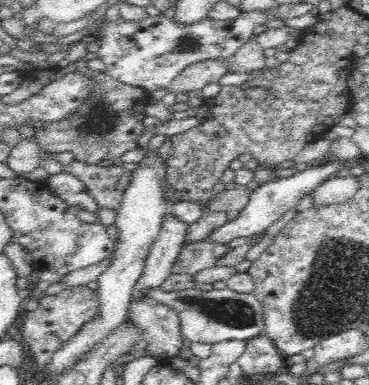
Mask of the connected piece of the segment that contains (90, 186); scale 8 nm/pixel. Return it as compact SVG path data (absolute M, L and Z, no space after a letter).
M44 151L40 165L46 169L48 176L59 173L72 174L82 182L82 186L100 209L111 209L116 213L131 182L130 173L122 165L105 168L76 160L63 165L50 158L50 154Z

